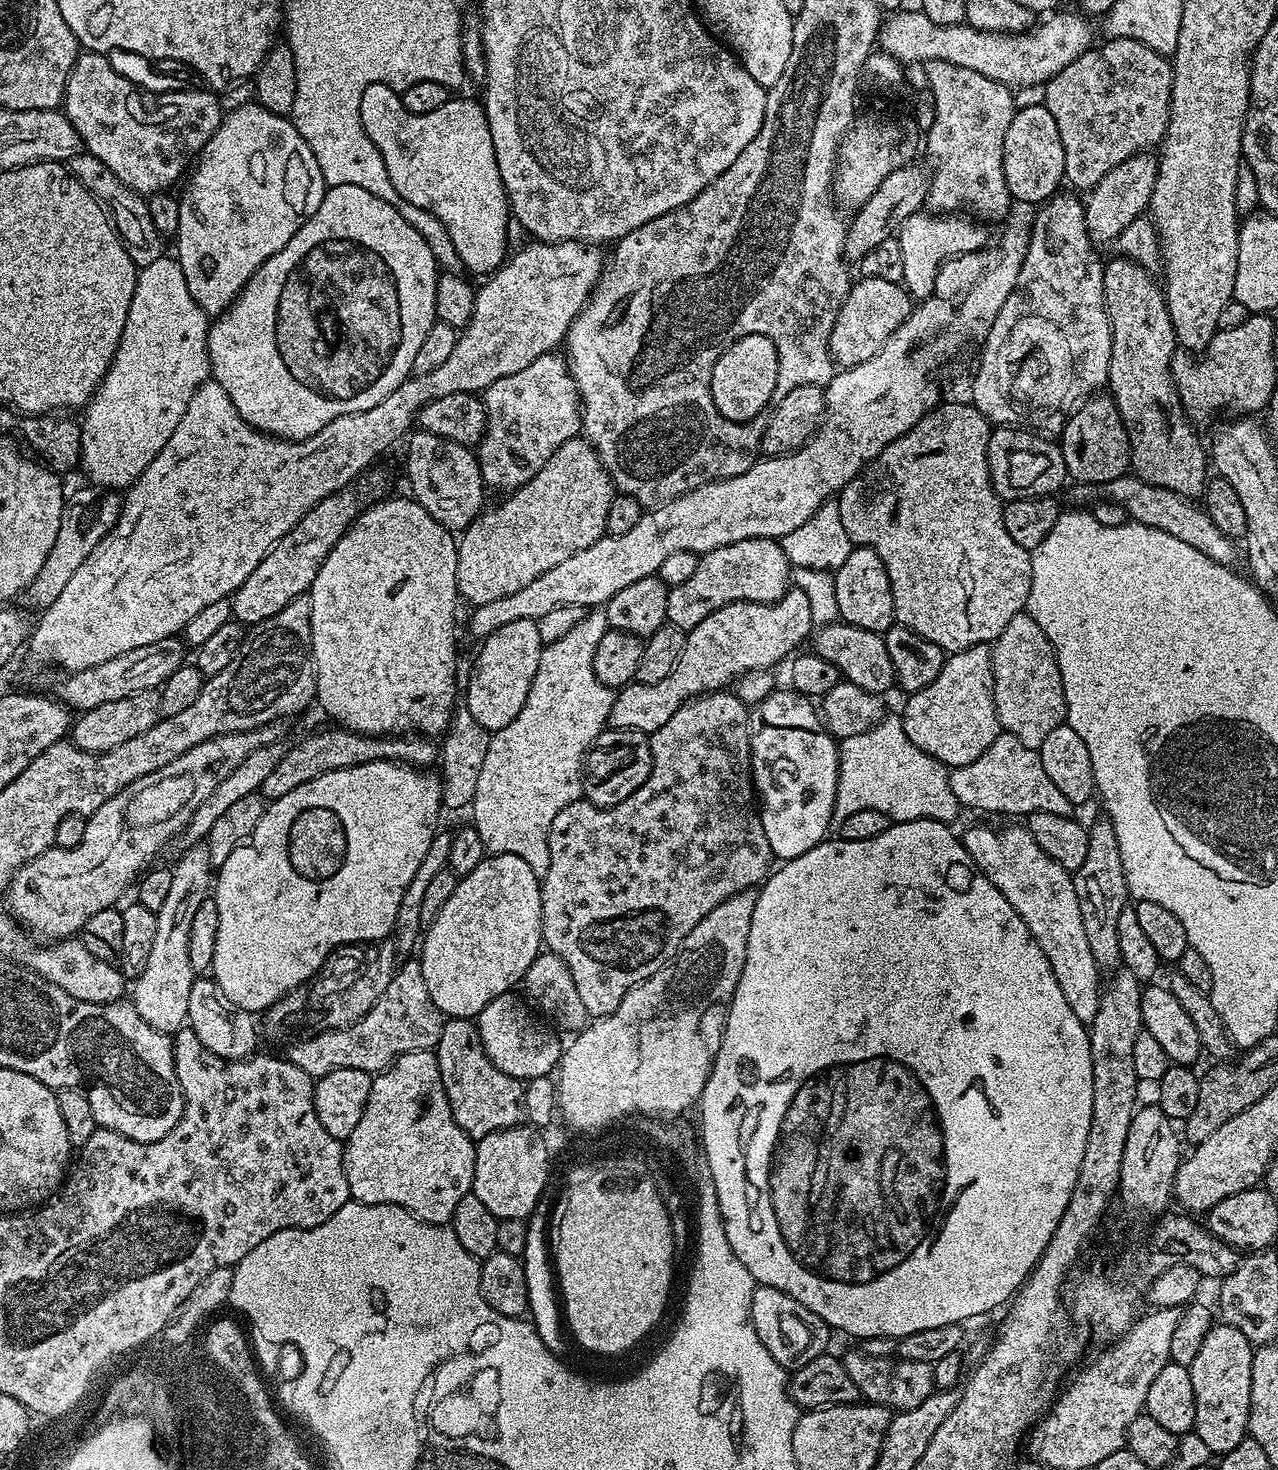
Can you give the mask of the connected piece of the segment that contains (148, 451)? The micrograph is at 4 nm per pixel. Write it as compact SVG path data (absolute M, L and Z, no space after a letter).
M165 254L137 271L134 298L130 298L130 310L126 314L126 326L122 330L118 350L82 412L79 467L84 468L93 485L113 490L131 488L146 466L158 458L158 450L170 442L170 434L174 434L174 426L178 426L182 414L186 414L186 406L194 390L209 379L209 327L209 313L203 312L198 302L190 298L186 274L182 274L179 260Z

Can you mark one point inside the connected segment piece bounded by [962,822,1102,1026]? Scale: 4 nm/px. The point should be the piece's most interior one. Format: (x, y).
(1044, 894)

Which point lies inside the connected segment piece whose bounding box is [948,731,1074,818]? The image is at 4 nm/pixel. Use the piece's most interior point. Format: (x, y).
(1007, 777)

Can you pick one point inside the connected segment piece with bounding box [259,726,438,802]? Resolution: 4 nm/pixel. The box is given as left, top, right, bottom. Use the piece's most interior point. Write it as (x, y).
(337, 748)

